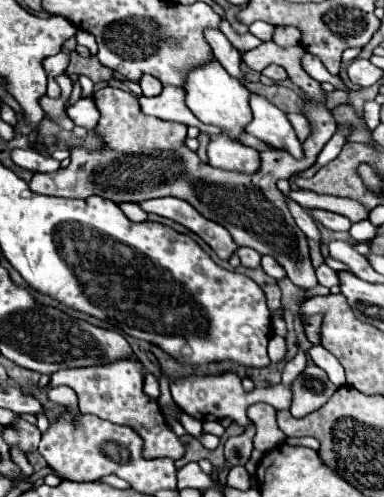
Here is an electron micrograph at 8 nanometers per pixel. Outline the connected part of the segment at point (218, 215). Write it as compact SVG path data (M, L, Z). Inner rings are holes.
M266 41L260 47L246 51L242 61L252 71L262 71L268 65L276 63L282 65L290 79L306 93L306 111L312 119L312 133L304 141L304 159L292 159L292 155L284 151L264 151L260 153L262 169L256 175L240 175L232 171L220 171L202 163L194 151L184 145L182 137L182 123L162 121L156 117L148 117L140 111L138 99L132 93L126 93L116 87L104 87L94 93L96 107L100 111L100 121L96 133L102 135L106 149L100 153L88 153L84 147L72 149L72 161L68 167L58 169L56 173L34 173L29 187L40 195L54 195L54 197L90 197L102 195L112 199L114 203L142 203L154 197L180 197L188 201L198 213L206 219L212 219L226 227L232 239L238 245L252 245L252 249L262 251L262 255L272 255L288 273L288 279L300 287L304 293L318 285L314 267L308 255L308 239L296 225L290 209L288 209L288 195L282 193L276 183L280 179L290 179L296 171L308 169L316 155L322 151L326 141L334 135L336 123L330 115L330 109L322 103L322 87L316 79L312 79L302 67L304 47L278 47L274 41ZM160 153L168 153L160 157Z

